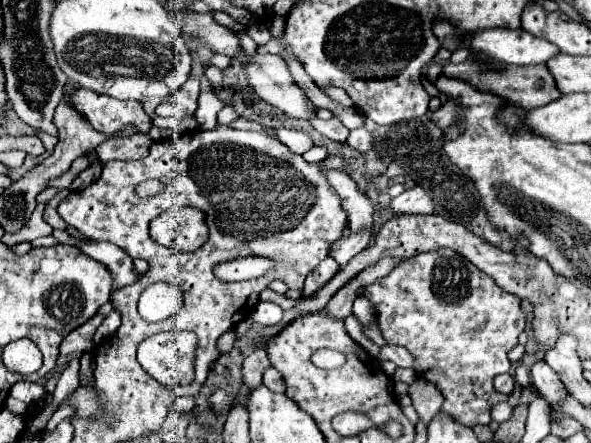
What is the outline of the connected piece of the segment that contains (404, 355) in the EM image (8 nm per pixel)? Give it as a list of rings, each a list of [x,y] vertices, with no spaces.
[[[385,345],[385,347],[381,347],[377,359],[379,359],[379,361],[391,361],[391,363],[395,363],[397,367],[411,367],[411,365],[413,365],[413,357],[411,357],[411,355],[407,353],[407,349],[403,349],[403,347]]]

